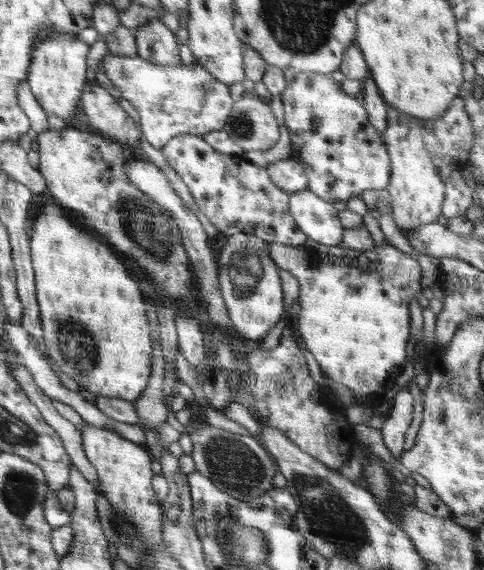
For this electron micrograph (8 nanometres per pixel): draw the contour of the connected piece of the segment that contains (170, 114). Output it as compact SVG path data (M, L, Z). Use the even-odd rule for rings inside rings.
M107 53L99 60L98 64L103 66L109 81L121 91L121 97L127 99L135 107L141 122L142 137L157 150L163 148L176 135L191 134L202 137L202 135L212 131L223 130L233 110L234 101L231 98L229 86L209 74L209 71L199 64L197 58L191 66L182 63L171 66L154 64L141 58L141 56L125 57Z

